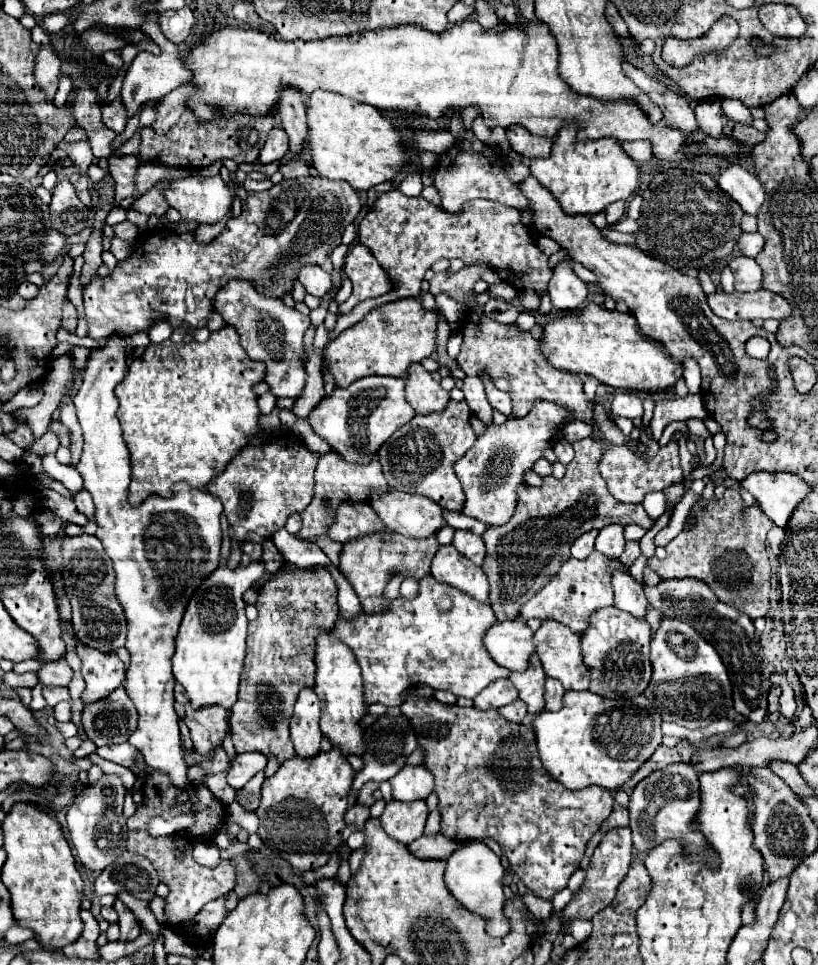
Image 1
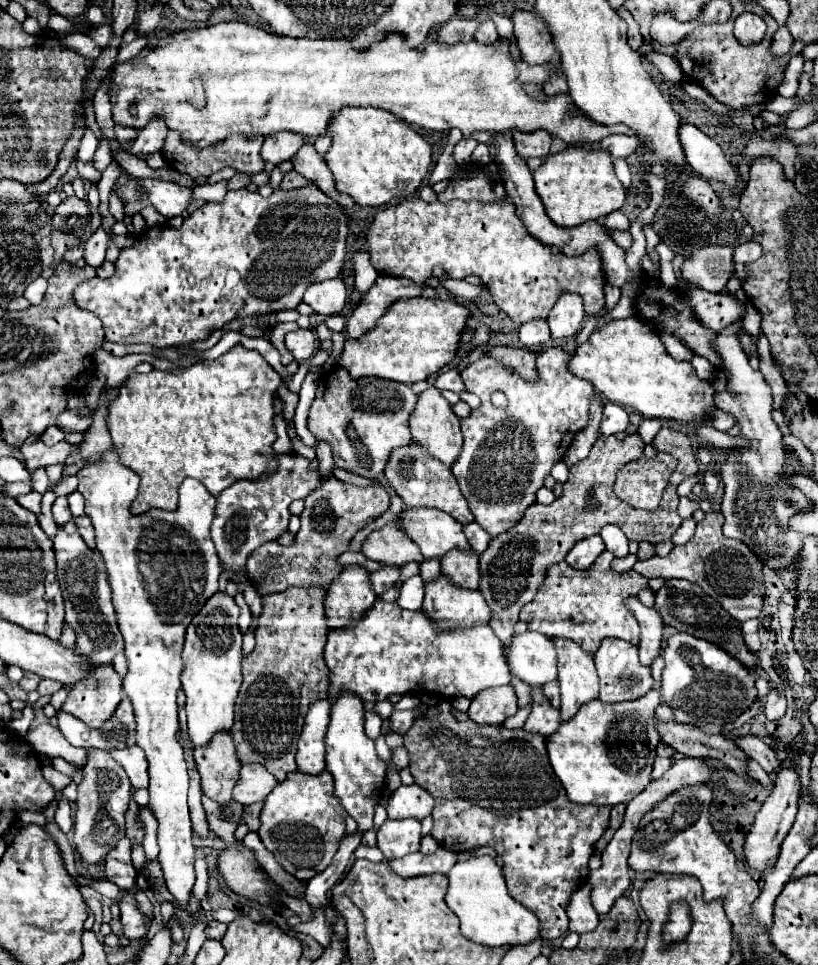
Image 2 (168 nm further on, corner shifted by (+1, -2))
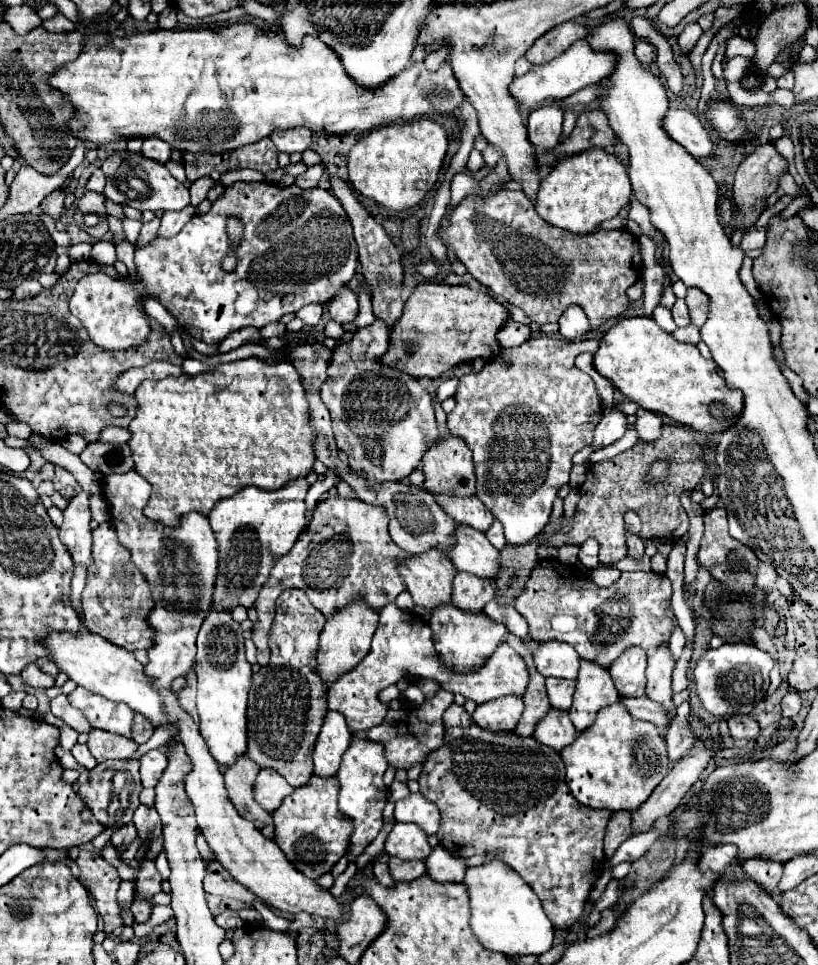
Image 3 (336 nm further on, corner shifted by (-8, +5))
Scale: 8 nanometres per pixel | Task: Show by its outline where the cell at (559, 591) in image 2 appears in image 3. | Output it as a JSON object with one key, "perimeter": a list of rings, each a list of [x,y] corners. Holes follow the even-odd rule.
{"perimeter":[[[541,561],[529,581],[521,597],[515,601],[515,609],[527,619],[529,635],[533,641],[549,641],[559,639],[575,647],[575,651],[589,661],[595,661],[603,667],[609,667],[619,653],[629,645],[641,645],[647,653],[651,653],[657,645],[669,641],[671,629],[675,627],[675,615],[669,609],[671,599],[671,581],[661,573],[621,573],[621,577],[611,587],[597,587],[589,581],[577,567],[565,565],[561,561]]]}

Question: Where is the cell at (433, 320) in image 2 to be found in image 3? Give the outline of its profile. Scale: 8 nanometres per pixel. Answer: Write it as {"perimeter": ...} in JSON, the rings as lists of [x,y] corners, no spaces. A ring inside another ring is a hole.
{"perimeter":[[[419,283],[405,301],[403,315],[391,329],[391,343],[381,361],[415,379],[437,379],[459,363],[477,357],[487,361],[499,355],[501,347],[497,345],[495,335],[505,319],[507,309],[483,291],[473,291],[467,285]]]}

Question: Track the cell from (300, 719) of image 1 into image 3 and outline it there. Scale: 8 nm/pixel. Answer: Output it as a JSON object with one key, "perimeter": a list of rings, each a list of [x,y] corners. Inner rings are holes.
{"perimeter":[[[327,711],[325,723],[321,727],[321,733],[313,749],[315,773],[319,777],[333,777],[337,773],[341,755],[345,753],[349,741],[351,741],[351,731],[345,723],[345,717],[341,713]]]}

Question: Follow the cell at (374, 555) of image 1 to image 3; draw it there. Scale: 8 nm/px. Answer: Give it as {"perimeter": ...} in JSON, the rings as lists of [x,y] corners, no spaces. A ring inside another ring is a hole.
{"perimeter":[[[353,599],[349,605],[345,605],[343,609],[337,609],[327,619],[319,641],[319,653],[317,653],[319,675],[327,685],[333,683],[341,673],[347,673],[349,669],[353,669],[361,661],[361,657],[369,653],[371,637],[377,629],[377,619],[379,619],[379,613],[371,609],[363,599]]]}

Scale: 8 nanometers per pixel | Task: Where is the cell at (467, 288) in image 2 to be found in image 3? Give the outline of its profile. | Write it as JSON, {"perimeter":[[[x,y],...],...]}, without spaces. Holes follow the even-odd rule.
{"perimeter":[[[375,319],[367,327],[359,327],[347,343],[337,345],[335,357],[329,363],[329,377],[321,385],[321,399],[331,413],[337,447],[347,453],[349,467],[357,475],[369,481],[399,481],[407,477],[413,469],[417,469],[429,441],[437,439],[437,421],[433,415],[433,403],[431,403],[429,391],[417,379],[405,373],[399,373],[395,369],[381,367],[381,363],[375,359],[367,359],[367,357],[377,357],[377,355],[369,355],[369,351],[365,349],[361,353],[361,345],[363,347],[381,345],[383,341],[389,341],[389,331],[391,331],[389,325],[385,325],[385,321],[379,321],[379,319]]]}

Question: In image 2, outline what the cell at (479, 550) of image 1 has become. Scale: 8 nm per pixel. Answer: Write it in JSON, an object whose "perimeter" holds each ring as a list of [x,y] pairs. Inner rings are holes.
{"perimeter":[[[448,552],[442,560],[442,574],[450,578],[452,584],[466,590],[476,590],[480,582],[478,574],[478,554],[470,552]]]}

